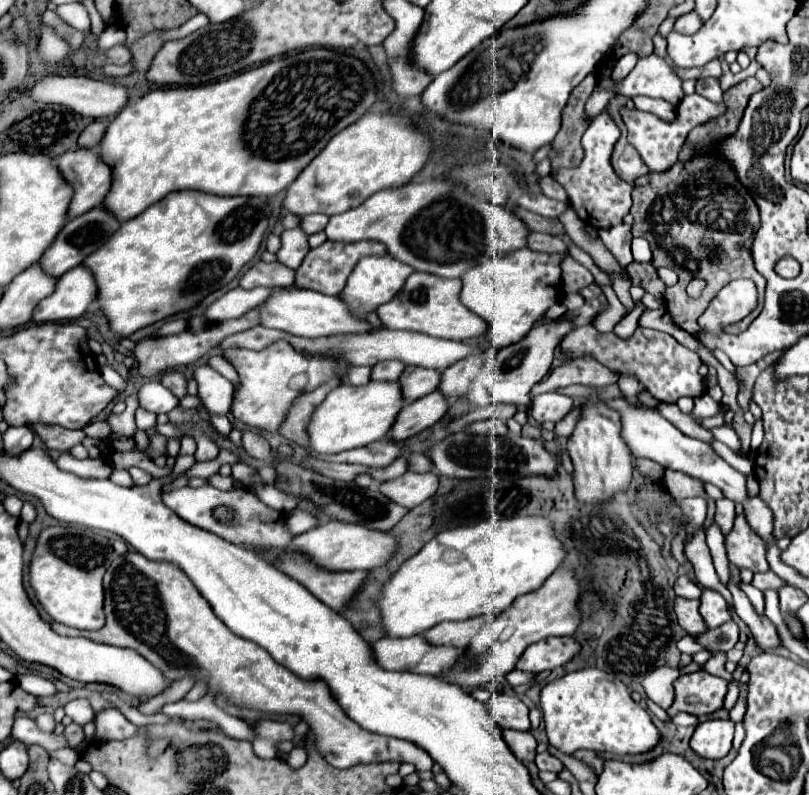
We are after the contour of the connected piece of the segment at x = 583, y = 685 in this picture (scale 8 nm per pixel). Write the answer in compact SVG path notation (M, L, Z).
M597 667L567 673L543 687L541 709L551 745L565 755L577 749L607 751L611 755L641 755L653 751L661 741L661 733L653 725L651 715L631 699L627 685Z

